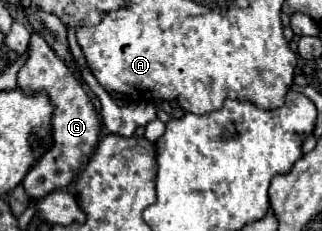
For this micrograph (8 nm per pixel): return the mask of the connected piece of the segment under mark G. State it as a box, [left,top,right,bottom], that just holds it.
[18,35,100,199]

